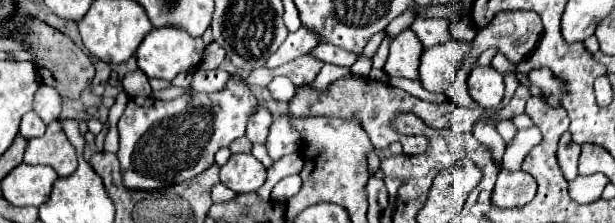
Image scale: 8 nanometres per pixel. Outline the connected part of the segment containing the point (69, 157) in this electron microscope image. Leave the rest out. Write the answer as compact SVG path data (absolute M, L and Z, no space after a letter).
M58 121L48 123L42 137L30 139L24 151L24 163L28 165L50 165L56 169L58 177L68 177L76 171L76 149L66 139Z

